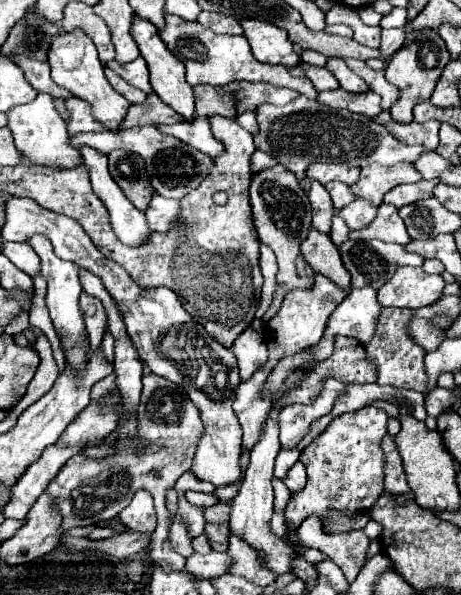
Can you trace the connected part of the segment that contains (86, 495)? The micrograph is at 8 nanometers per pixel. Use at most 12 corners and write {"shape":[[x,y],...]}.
{"shape":[[143,376],[139,434],[109,458],[73,456],[45,492],[61,528],[157,500],[149,554],[183,572],[165,492],[203,436],[183,386]]}

